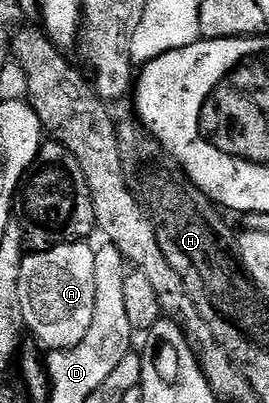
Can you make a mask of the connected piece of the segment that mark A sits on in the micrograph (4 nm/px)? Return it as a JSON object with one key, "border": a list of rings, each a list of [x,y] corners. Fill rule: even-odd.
{"border":[[[73,243],[71,245],[56,245],[52,249],[43,251],[32,251],[27,254],[22,263],[22,279],[18,279],[18,299],[22,299],[22,319],[24,320],[24,328],[29,334],[33,333],[42,344],[45,350],[53,349],[72,349],[78,343],[82,343],[82,339],[86,335],[86,331],[90,331],[90,323],[94,319],[94,299],[96,298],[96,288],[94,287],[94,259],[96,258],[96,249],[88,246],[88,243]]]}

